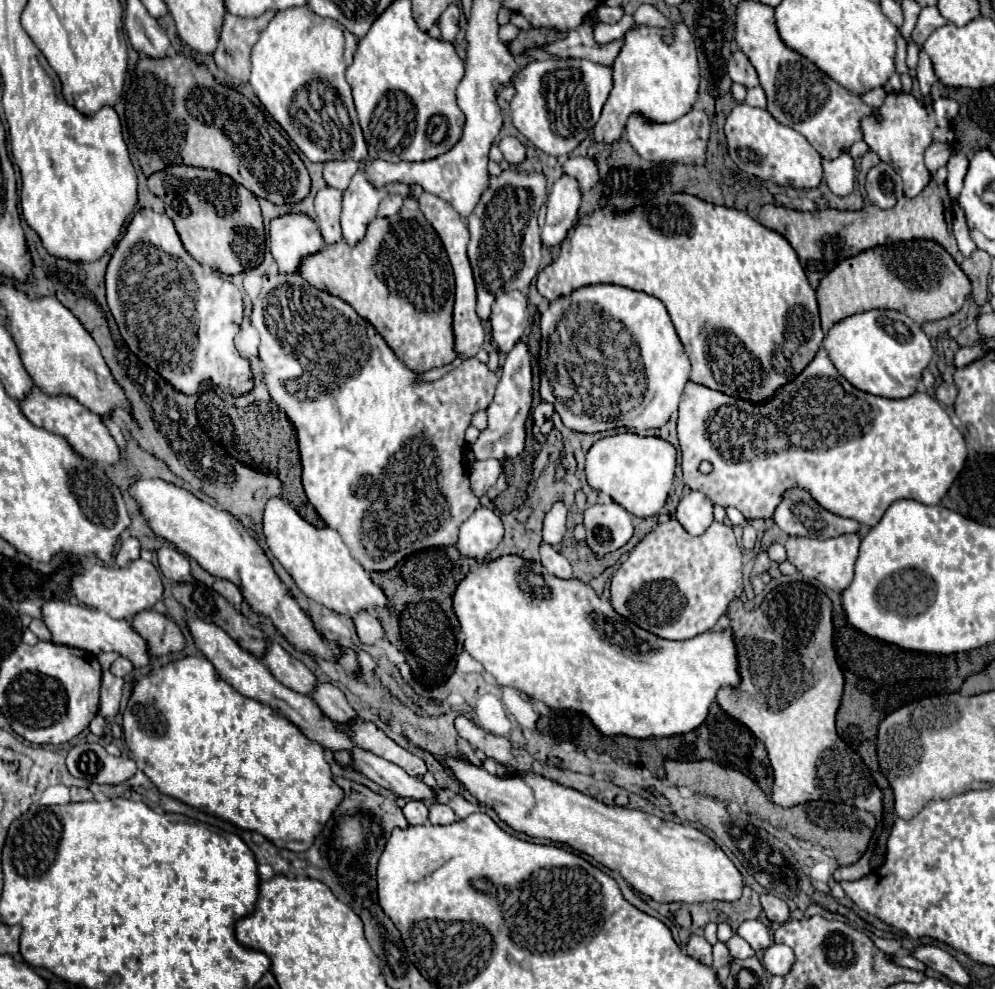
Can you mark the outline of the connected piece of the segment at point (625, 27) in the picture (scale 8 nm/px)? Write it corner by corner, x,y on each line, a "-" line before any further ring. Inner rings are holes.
624,15
622,21
614,23
614,25
606,25
606,23
596,23
594,27
594,39
598,43
610,43
610,41
616,41
616,39
624,39
626,31
630,31
634,27
634,17
630,15

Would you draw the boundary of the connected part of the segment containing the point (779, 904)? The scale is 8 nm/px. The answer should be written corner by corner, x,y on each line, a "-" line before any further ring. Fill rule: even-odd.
760,895
760,903
762,903
762,909
764,909
768,921
774,925
782,925
790,917
788,905
774,895

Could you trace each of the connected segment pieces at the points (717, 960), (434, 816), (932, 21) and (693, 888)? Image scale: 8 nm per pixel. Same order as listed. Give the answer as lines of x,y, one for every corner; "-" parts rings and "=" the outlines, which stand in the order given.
716,943
714,945
714,969
718,969
718,967
724,967
724,965
728,965
732,961
732,957
730,957
730,953
728,953
728,947
724,945
724,943
=
444,803
430,805
430,823
432,825
450,825
454,821
458,821
458,817
454,815
454,811
448,805
444,805
=
924,7
922,13
920,13
920,17
918,17
918,23
916,23
916,27
914,27
914,33
912,33
914,43
916,43
918,47
922,47
924,41
930,37
930,33
936,31
938,27
946,25
946,23
948,23
948,21
940,15
938,7
=
446,759
444,765
454,771
458,781
480,803
490,805
512,829
530,837
564,843
590,855
604,867
618,871
624,879
628,879
628,885
654,901
736,901
742,895
744,881
740,871
708,835
694,827
662,821
660,817
642,811
630,811
616,805
608,807
580,791
560,787
540,775
494,777
484,767
476,767
460,759

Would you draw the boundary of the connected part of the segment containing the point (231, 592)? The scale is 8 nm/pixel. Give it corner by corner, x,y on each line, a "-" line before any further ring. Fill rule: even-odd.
216,581
214,585
212,585
212,589
216,591
216,593
220,593
224,599
228,599
236,609
240,609
240,603
242,603
242,593
240,593
240,589
234,585
234,583
230,583
230,581

